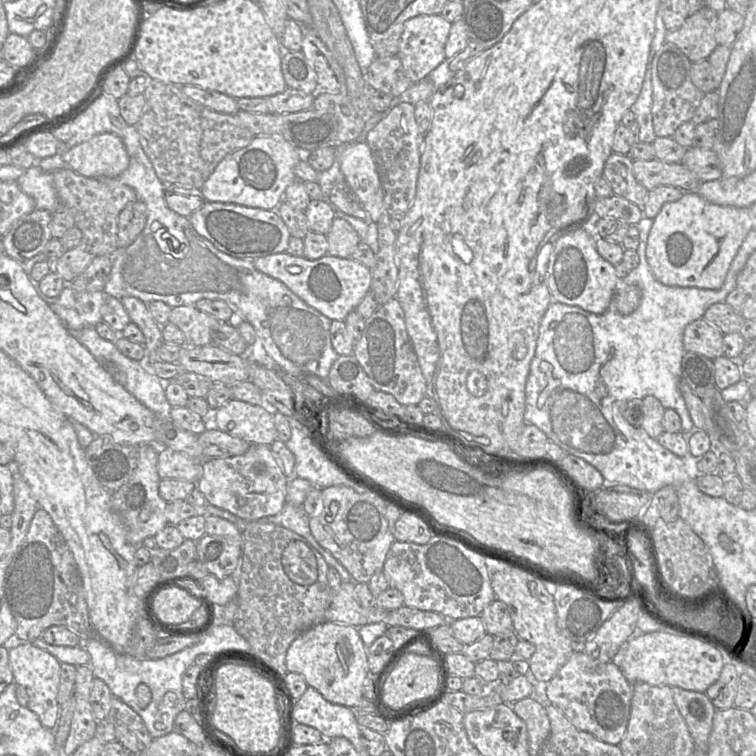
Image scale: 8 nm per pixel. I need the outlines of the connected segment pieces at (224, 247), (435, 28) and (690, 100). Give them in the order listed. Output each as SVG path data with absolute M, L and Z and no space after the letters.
M205 202L189 216L195 230L218 250L238 259L286 252L291 234L277 210L251 208L235 203Z
M440 14L418 15L408 19L400 39L398 58L405 75L412 83L428 78L429 74L445 59L445 44L449 36L451 23Z
M664 43L652 63L652 121L656 137L672 137L679 126L689 122L701 103L703 93L690 79L691 61L675 45Z

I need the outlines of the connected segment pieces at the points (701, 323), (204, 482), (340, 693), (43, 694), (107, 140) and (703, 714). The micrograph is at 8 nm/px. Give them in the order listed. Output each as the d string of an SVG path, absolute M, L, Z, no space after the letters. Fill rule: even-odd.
M701 318L686 326L683 344L687 352L701 354L714 360L724 356L723 337L721 330Z
M250 444L243 455L205 459L202 463L202 475L196 487L202 492L208 504L224 509L245 521L256 521L274 516L283 509L286 503L287 477L269 446Z
M323 621L303 631L286 652L288 672L300 674L308 687L316 689L327 701L353 708L363 698L362 687L369 676L366 648L358 628Z
M21 643L9 650L9 663L14 683L22 686L29 697L27 708L34 712L43 727L54 730L58 721L60 706L57 695L60 685L61 663L47 651L32 643Z
M113 133L95 135L64 155L68 169L89 178L117 178L129 166L123 141Z
M671 688L674 702L686 722L696 748L707 754L716 708L705 692Z

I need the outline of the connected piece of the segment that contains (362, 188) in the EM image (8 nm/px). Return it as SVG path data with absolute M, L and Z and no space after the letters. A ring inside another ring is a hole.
M354 141L337 147L337 158L345 182L368 213L369 221L378 222L385 213L384 191L366 141Z

